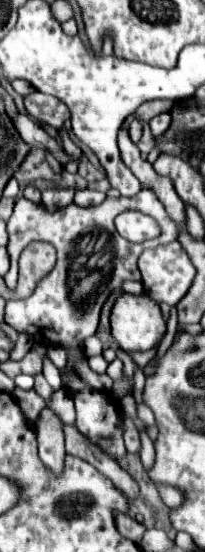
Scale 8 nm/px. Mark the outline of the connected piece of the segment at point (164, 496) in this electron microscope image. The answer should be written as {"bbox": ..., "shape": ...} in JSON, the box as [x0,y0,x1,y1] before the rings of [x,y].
{"bbox":[156,484,184,509],"shape":[[[165,484],[156,487],[162,501],[169,509],[176,509],[182,505],[184,497],[178,489]]]}

